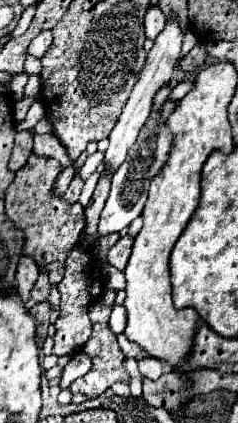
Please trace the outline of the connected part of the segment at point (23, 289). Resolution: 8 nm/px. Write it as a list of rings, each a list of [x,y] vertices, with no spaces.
[[[20,256],[18,268],[16,268],[16,284],[18,284],[18,294],[24,302],[28,302],[30,290],[32,290],[36,278],[38,278],[38,266],[36,266],[34,258]]]

